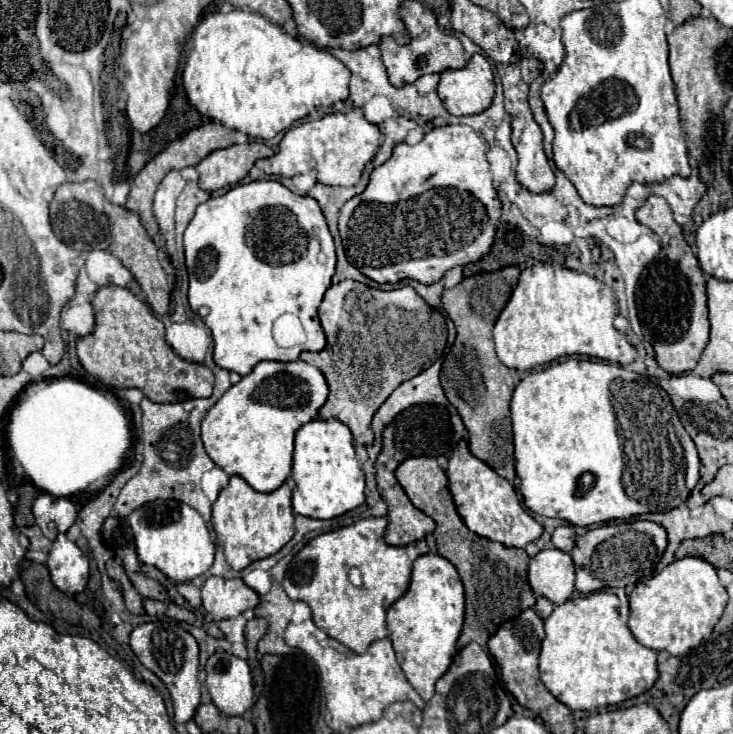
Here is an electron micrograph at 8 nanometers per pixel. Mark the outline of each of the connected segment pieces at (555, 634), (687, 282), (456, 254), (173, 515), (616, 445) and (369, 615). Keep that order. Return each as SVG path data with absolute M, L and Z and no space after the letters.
M592 592L554 606L540 650L540 680L570 710L616 706L654 686L656 656L656 650L638 644L632 636L626 602L610 592Z
M650 196L636 212L636 218L642 226L660 236L662 242L662 252L648 264L636 286L638 318L652 334L652 348L658 366L670 374L686 374L694 370L708 344L710 324L706 306L706 276L684 240L682 228L674 222L672 210L664 198Z
M440 126L430 130L418 144L408 146L408 144L398 144L390 156L390 160L386 160L384 164L376 166L370 174L370 182L366 186L366 190L354 198L350 198L340 212L340 220L338 220L338 228L340 228L340 236L342 236L342 244L346 250L346 258L350 264L354 264L364 276L368 276L374 282L400 282L400 280L416 280L420 284L434 284L438 282L446 270L454 268L454 266L464 266L470 262L480 260L482 256L486 256L490 252L490 246L494 242L494 234L496 234L496 222L500 218L500 210L502 204L498 200L496 188L492 186L492 174L490 174L490 164L486 160L486 150L488 144L470 128L470 126Z
M154 500L134 510L128 516L128 524L134 534L138 560L156 566L166 578L174 582L190 582L210 570L214 562L214 542L202 516L188 504L178 500Z
M568 358L562 362L550 364L542 370L530 372L528 376L524 376L520 380L520 384L514 390L514 396L510 402L510 418L512 432L514 432L516 474L520 474L520 494L522 494L524 506L534 514L542 514L548 518L560 518L572 526L592 526L592 524L604 524L604 522L612 522L612 520L624 520L624 518L646 514L646 512L668 512L670 508L676 508L682 502L686 502L688 494L700 480L700 472L698 472L700 458L698 458L696 446L694 446L692 438L686 434L668 394L658 384L654 384L650 378L644 378L614 362Z
M384 516L366 518L316 536L294 556L282 582L290 600L302 600L310 606L318 628L358 654L366 652L374 640L388 636L386 610L406 592L412 562L418 558L414 544L388 546L384 542L386 524Z

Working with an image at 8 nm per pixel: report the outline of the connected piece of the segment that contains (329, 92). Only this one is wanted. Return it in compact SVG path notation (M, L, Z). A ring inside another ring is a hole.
M232 10L228 14L208 14L196 26L192 36L192 52L186 60L182 80L190 104L200 114L218 120L246 136L270 140L276 134L288 130L294 122L306 118L314 108L332 106L338 100L346 100L350 70L330 52L320 50L296 36L284 34L280 26L272 24L264 16L244 10Z

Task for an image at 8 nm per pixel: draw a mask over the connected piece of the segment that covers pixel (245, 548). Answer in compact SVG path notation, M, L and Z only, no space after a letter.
M232 476L228 486L220 492L212 504L212 526L216 542L222 548L228 564L234 570L244 570L254 560L276 554L294 536L294 512L292 512L292 490L294 480L288 478L274 492L256 492L240 476Z

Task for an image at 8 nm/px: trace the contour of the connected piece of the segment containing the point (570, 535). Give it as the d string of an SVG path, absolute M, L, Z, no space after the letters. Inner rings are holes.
M560 526L554 530L552 534L552 546L562 550L562 552L570 552L576 544L576 534L572 526Z

